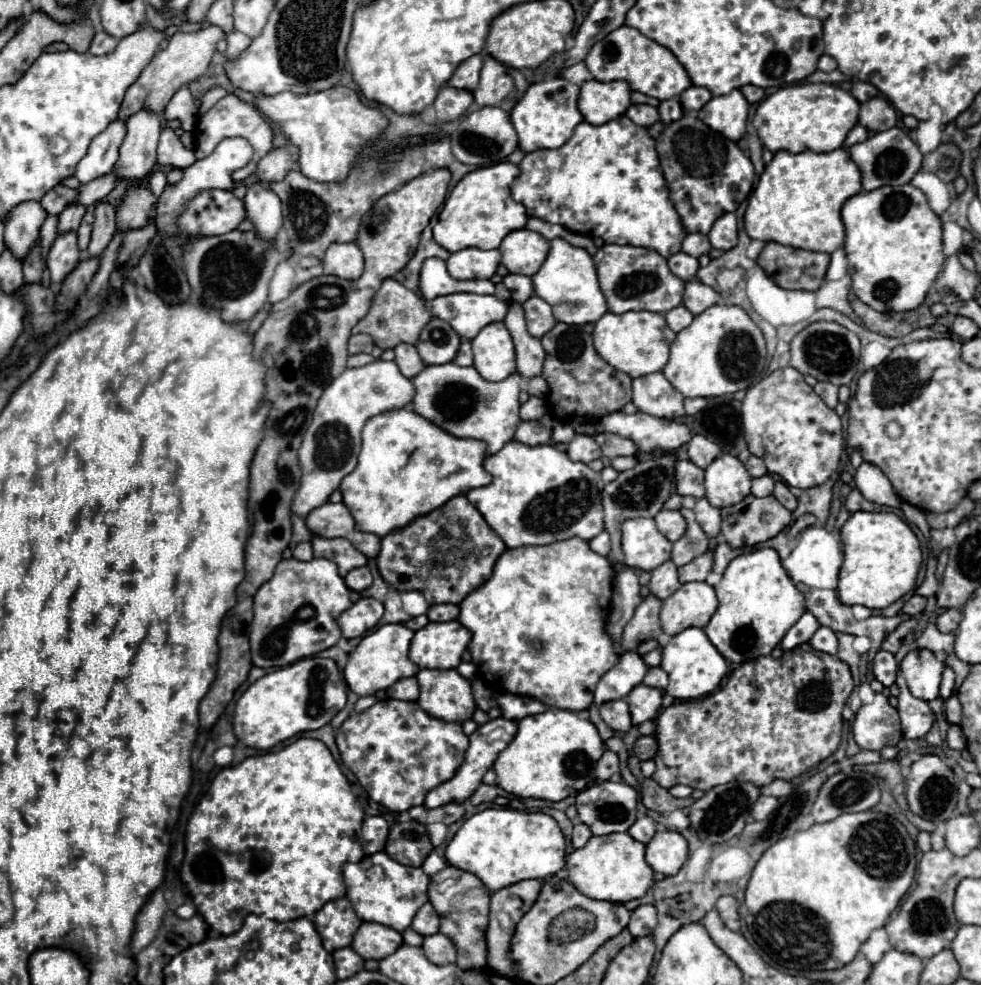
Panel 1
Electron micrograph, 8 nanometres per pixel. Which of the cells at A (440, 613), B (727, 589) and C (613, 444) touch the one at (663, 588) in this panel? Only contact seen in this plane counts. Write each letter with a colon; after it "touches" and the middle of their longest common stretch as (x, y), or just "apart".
A: apart
B: apart
C: apart

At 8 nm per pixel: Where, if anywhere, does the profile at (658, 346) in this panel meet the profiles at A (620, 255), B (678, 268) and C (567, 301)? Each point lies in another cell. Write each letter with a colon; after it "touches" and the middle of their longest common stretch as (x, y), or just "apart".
A: touches (636, 310)
B: apart
C: touches (600, 318)

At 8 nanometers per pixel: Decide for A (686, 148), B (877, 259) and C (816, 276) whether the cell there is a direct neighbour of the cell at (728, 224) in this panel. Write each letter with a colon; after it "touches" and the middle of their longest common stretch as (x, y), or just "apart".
A: touches (718, 218)
B: apart
C: apart

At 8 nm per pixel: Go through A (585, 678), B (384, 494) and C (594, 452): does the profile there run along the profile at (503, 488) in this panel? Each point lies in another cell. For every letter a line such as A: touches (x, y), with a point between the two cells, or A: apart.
A: touches (550, 542)
B: touches (487, 472)
C: touches (574, 460)

